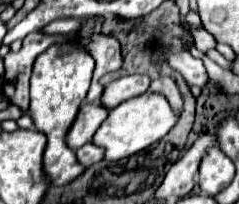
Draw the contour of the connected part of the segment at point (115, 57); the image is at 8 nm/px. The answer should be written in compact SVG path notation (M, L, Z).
M94 31L90 35L90 41L84 45L84 49L94 57L96 69L94 69L94 79L92 87L88 93L88 99L100 99L102 87L100 87L100 77L104 77L110 71L117 71L121 68L123 59L121 55L121 45L110 35L104 35L100 31Z

